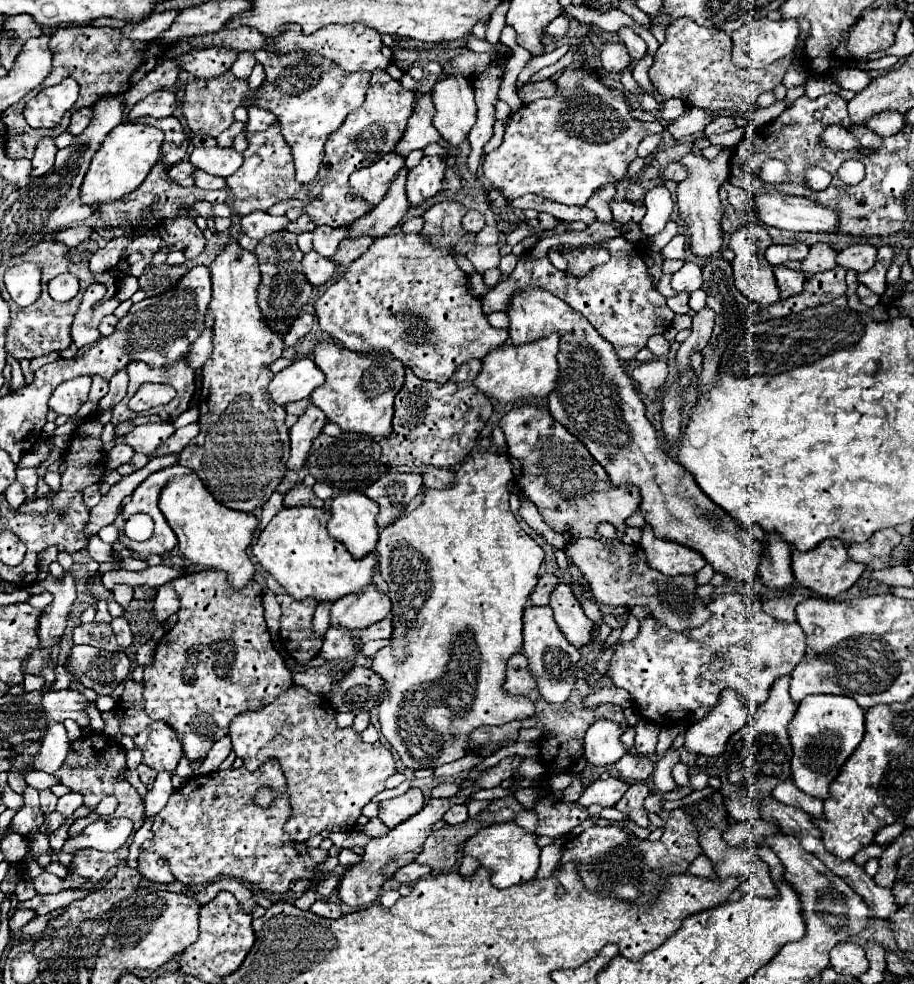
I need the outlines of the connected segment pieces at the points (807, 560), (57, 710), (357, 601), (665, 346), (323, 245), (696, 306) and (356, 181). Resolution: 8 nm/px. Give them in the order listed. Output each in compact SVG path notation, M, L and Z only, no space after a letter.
M825 539L821 545L817 545L815 549L811 549L809 553L801 553L795 551L795 547L791 549L793 553L793 575L795 581L807 589L811 589L813 593L821 595L821 597L837 597L839 593L847 591L865 571L865 565L855 563L853 559L849 559L847 555L847 547L839 541L839 539Z
M71 689L63 691L47 691L43 695L43 709L47 711L49 723L63 723L65 719L73 719L79 727L89 727L89 717L85 713L89 699Z
M377 585L363 587L359 593L343 595L331 607L331 623L343 629L365 629L387 617L391 601Z
M653 335L649 341L647 341L647 349L651 349L651 353L655 357L663 357L667 351L669 351L669 341L663 337L663 335Z
M327 225L315 227L313 249L323 257L331 257L335 253L335 249L339 247L339 241L345 239L347 231L349 231L349 227L339 227L339 229L333 229L333 227L327 227Z
M703 289L689 295L689 307L695 312L700 311L706 304L707 295Z
M387 153L379 163L373 163L371 167L355 171L349 179L349 185L365 201L377 205L387 195L391 183L395 181L395 177L403 169L403 165L405 165L403 155Z

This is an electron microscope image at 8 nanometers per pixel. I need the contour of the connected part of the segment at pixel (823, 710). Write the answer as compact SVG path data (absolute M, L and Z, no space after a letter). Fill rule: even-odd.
M807 695L795 711L787 731L793 749L791 757L791 779L795 787L811 797L827 799L829 785L839 775L839 767L857 749L865 733L865 711L855 703L855 699L839 695Z

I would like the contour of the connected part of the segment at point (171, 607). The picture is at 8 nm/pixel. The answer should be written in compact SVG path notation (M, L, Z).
M161 585L157 589L157 597L155 597L155 617L159 623L165 623L165 619L173 613L177 613L181 607L179 595L175 593L175 589L171 585Z

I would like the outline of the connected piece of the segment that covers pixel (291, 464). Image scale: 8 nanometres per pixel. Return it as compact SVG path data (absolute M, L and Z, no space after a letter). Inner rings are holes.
M311 405L299 417L299 421L291 427L291 457L287 459L287 469L299 471L305 465L307 453L311 451L315 437L319 437L323 433L323 427L327 423L329 423L329 419L315 405Z

